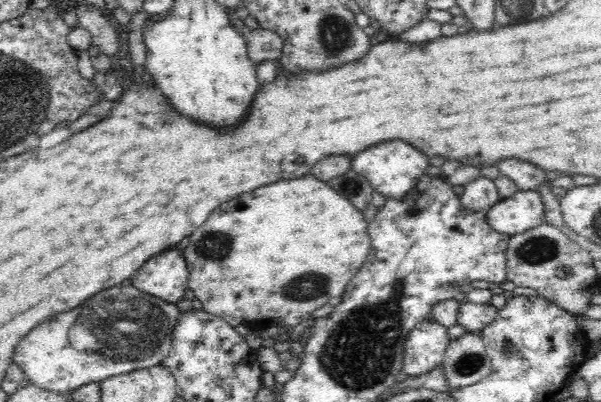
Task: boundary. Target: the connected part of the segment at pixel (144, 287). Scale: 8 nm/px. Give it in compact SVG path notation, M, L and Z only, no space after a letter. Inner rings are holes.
M171 247L151 257L151 261L147 261L147 265L133 275L131 283L143 293L176 304L185 295L189 274L183 250Z

